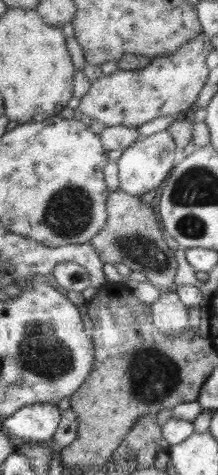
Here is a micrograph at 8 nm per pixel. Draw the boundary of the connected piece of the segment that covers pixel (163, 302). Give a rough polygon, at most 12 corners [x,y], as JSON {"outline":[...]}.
{"outline":[[176,291],[150,307],[152,322],[174,337],[189,327],[188,307]]}

